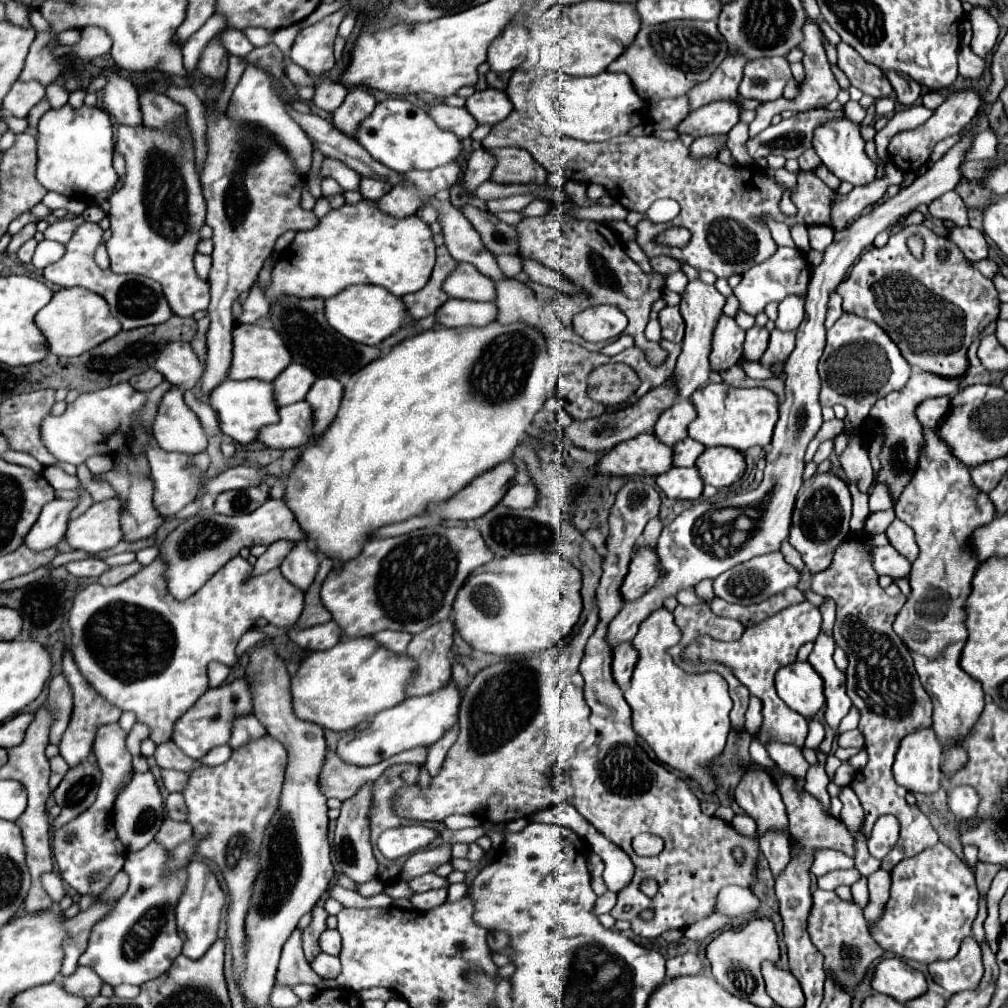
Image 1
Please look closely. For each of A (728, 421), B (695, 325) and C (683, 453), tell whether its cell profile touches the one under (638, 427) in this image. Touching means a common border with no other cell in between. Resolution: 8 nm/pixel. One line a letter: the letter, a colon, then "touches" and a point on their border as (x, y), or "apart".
A: apart
B: touches (674, 388)
C: apart

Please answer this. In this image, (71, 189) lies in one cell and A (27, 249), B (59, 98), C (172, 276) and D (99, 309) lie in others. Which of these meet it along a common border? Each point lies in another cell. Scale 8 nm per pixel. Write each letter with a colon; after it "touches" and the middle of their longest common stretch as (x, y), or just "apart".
A: apart
B: touches (60, 107)
C: touches (114, 140)
D: apart

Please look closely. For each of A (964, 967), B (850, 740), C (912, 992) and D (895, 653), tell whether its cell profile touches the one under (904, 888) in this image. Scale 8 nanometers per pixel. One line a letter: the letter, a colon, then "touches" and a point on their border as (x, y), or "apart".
A: touches (954, 955)
B: apart
C: touches (900, 958)
D: touches (914, 855)

